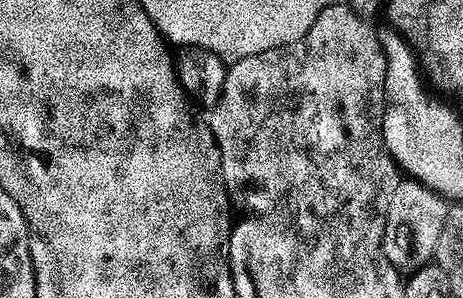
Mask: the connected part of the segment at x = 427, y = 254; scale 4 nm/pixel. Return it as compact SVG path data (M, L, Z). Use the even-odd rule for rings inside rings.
M399 178L396 193L392 193L392 201L388 205L388 217L384 227L382 252L386 260L399 273L413 273L427 266L434 259L447 214L447 200L432 188L419 183L416 178Z

